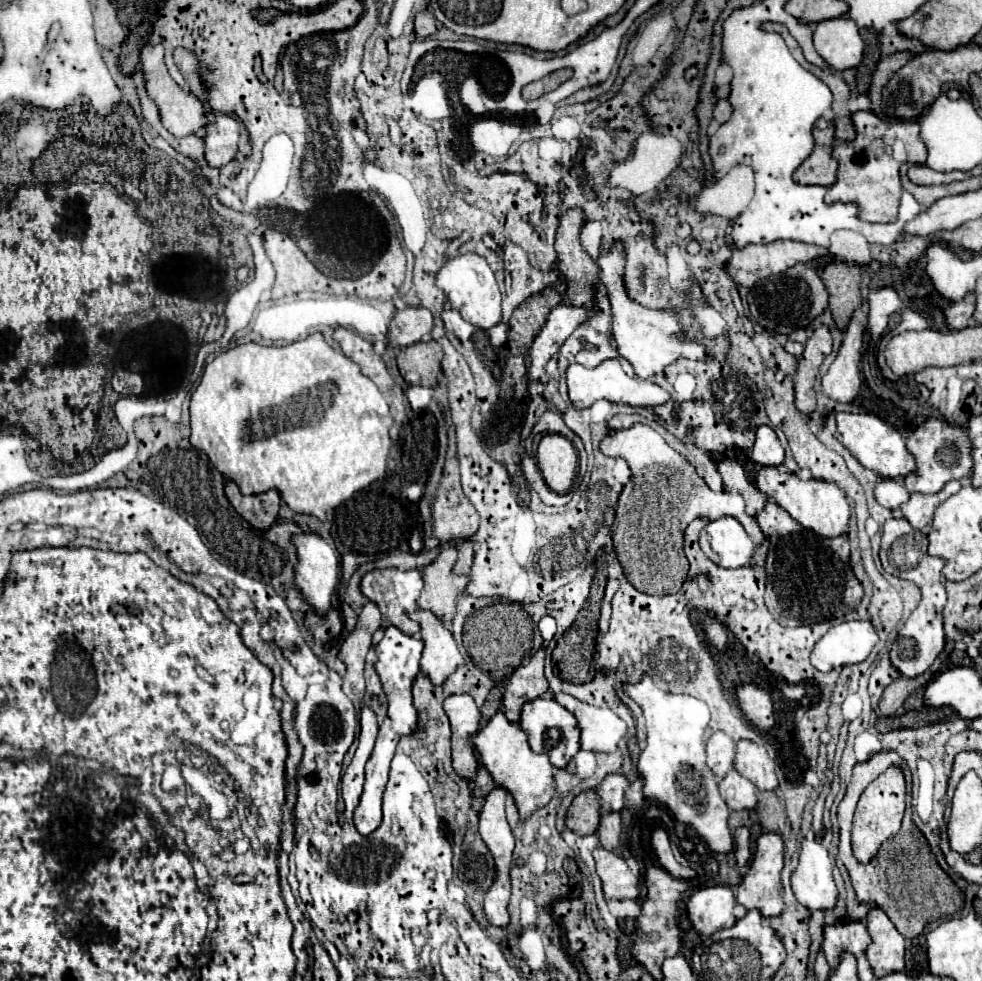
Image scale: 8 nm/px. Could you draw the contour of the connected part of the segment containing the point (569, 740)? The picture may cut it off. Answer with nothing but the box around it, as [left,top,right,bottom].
[520,697,580,769]

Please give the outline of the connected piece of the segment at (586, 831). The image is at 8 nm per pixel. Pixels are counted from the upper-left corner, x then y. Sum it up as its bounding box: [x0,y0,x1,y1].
[566,789,600,835]

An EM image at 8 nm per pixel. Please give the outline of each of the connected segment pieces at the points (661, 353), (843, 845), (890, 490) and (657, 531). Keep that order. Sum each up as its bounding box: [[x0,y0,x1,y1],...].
[[596,243,708,377],[838,749,964,939],[874,479,910,511],[600,423,766,595]]

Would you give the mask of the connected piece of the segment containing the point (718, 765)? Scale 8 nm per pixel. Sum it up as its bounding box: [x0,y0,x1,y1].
[704,731,736,779]

